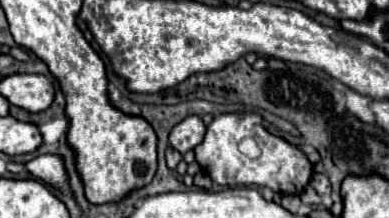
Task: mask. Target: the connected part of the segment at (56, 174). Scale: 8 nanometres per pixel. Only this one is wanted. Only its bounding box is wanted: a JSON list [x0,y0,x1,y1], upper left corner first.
[26,156,68,186]

